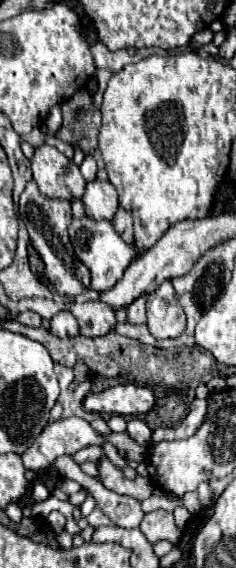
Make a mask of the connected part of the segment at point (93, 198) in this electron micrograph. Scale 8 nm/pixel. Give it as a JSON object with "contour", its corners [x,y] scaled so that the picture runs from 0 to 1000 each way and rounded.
{"contour":[[[424,317],[373,320],[347,356],[364,366],[364,380],[407,384],[407,387],[424,384],[475,387],[500,370],[492,331],[466,320],[424,320]]]}

